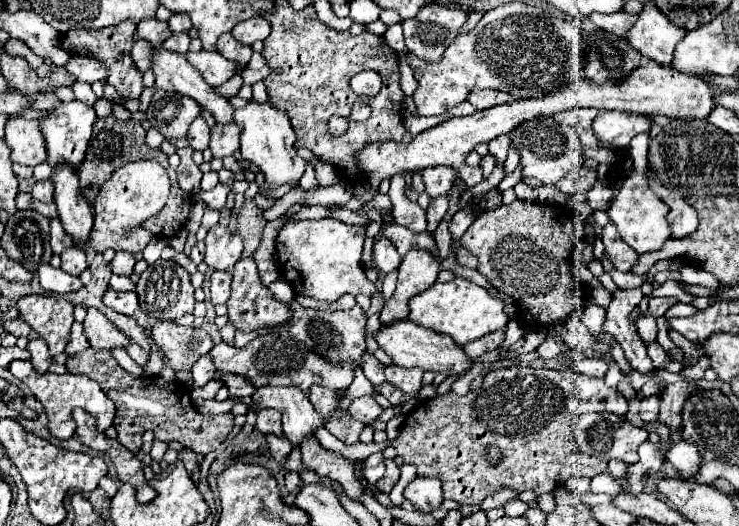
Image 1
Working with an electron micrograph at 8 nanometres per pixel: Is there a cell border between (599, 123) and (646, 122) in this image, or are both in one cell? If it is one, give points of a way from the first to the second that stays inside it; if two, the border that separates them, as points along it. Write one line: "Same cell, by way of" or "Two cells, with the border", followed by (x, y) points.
Same cell, by way of (630, 123)

